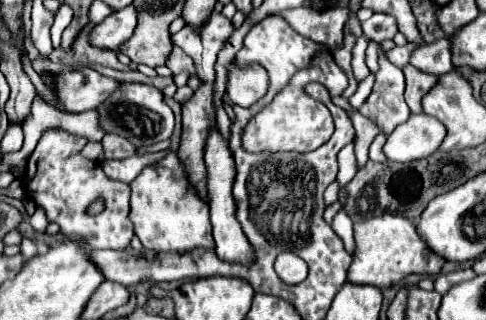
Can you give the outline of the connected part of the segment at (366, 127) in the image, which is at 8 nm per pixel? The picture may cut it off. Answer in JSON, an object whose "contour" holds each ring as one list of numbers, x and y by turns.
{"contour":[[352,110,347,113,354,124,354,130,356,130,356,162,358,162,358,168,362,168,366,162,368,162,368,148,372,144,372,138,376,134,380,134,380,128,366,116,362,116,358,110]]}

